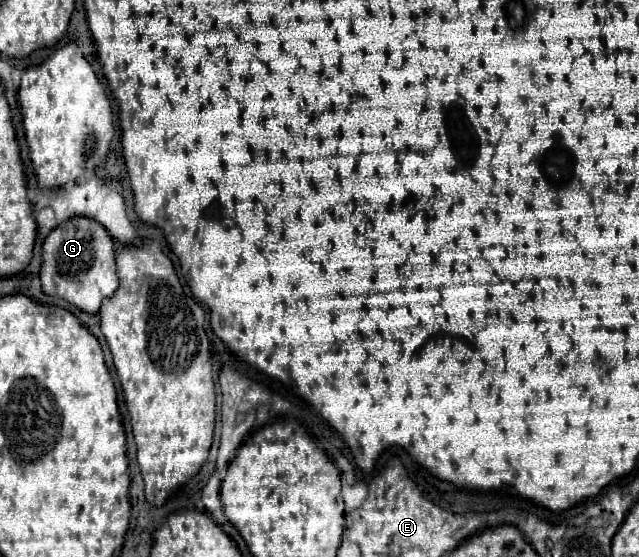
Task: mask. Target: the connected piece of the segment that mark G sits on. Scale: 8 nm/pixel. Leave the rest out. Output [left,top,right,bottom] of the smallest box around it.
[40,217,118,313]

